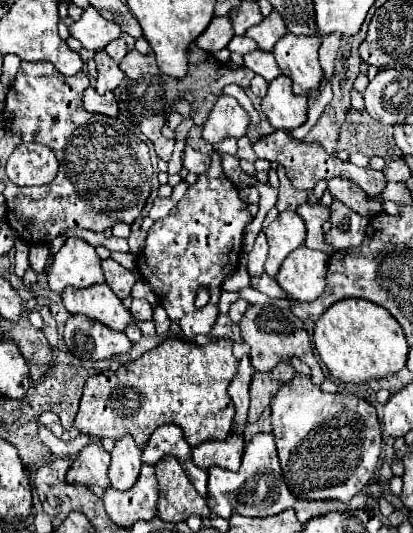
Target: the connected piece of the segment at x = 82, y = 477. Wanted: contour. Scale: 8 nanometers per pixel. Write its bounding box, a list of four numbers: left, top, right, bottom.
[66,443,110,489]

